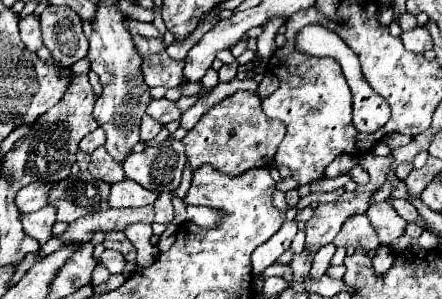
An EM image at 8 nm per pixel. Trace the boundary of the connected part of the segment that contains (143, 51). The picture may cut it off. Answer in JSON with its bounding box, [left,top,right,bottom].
[135,35,183,87]

